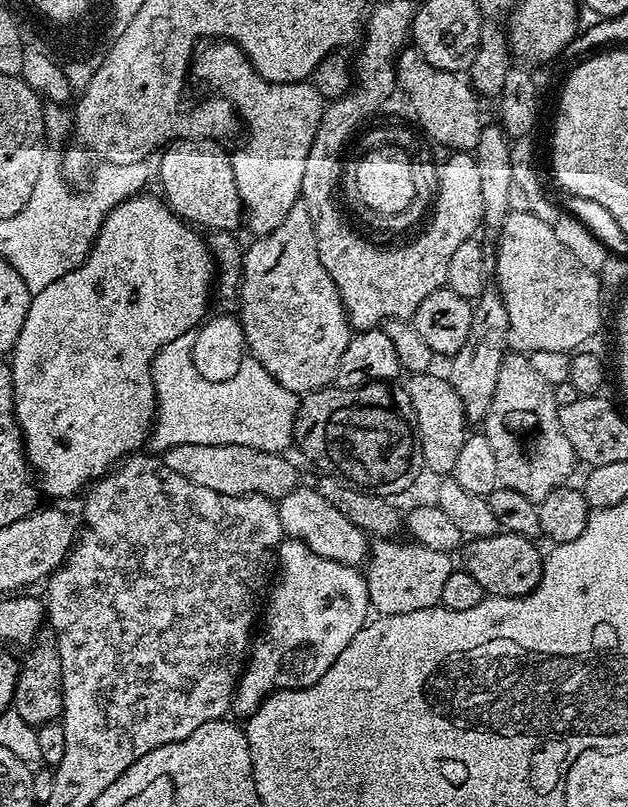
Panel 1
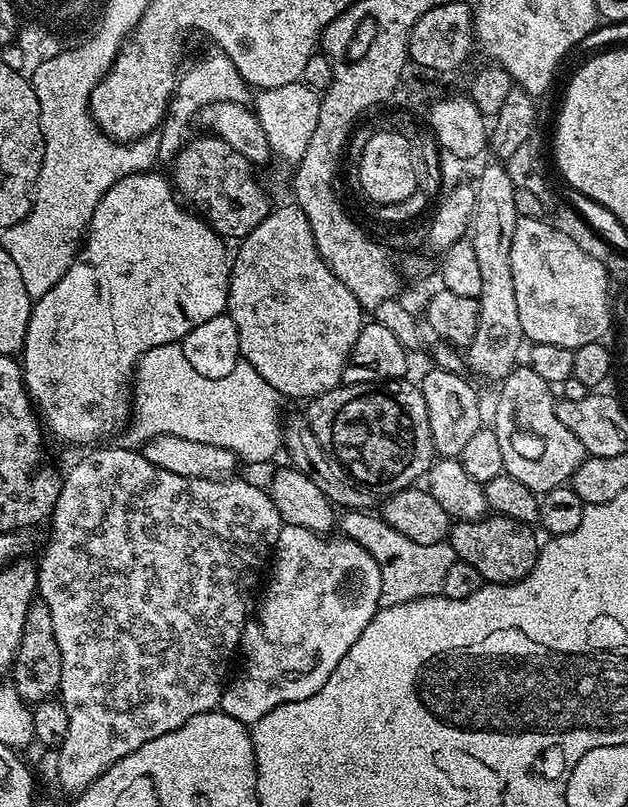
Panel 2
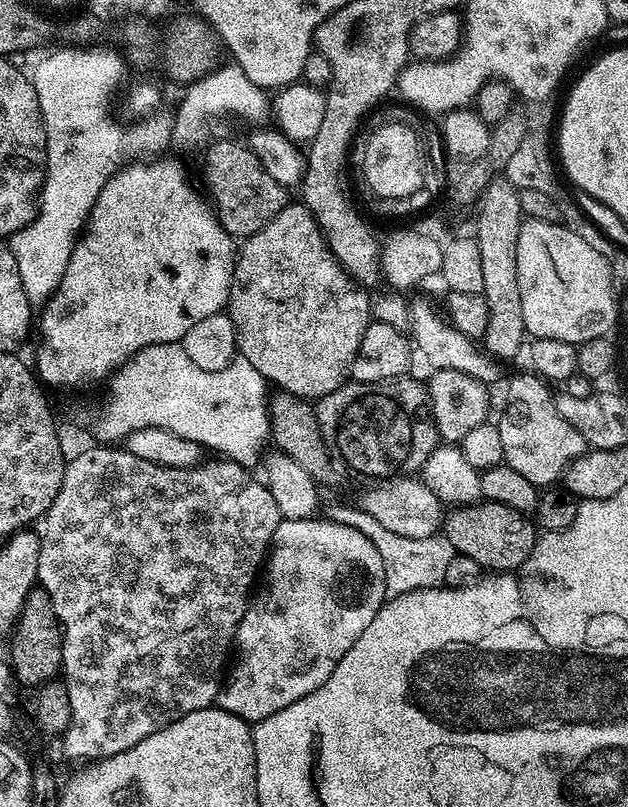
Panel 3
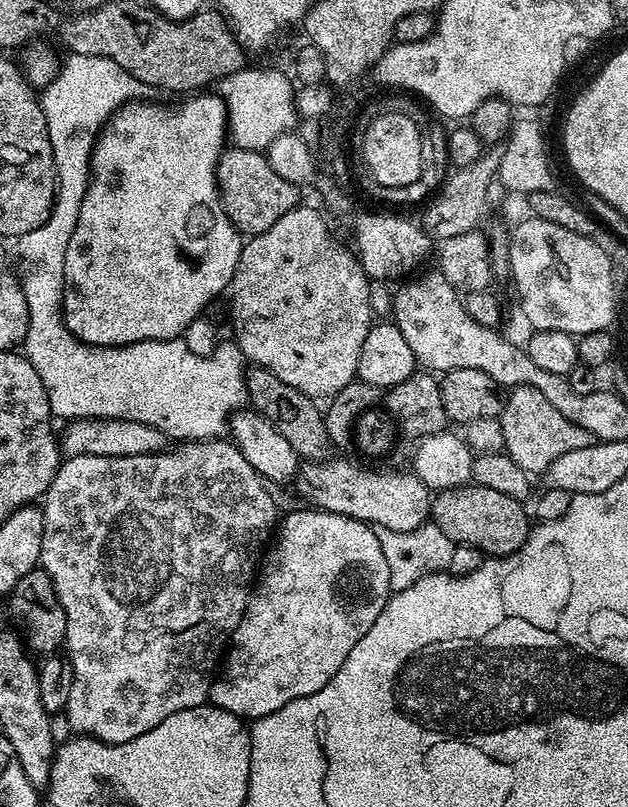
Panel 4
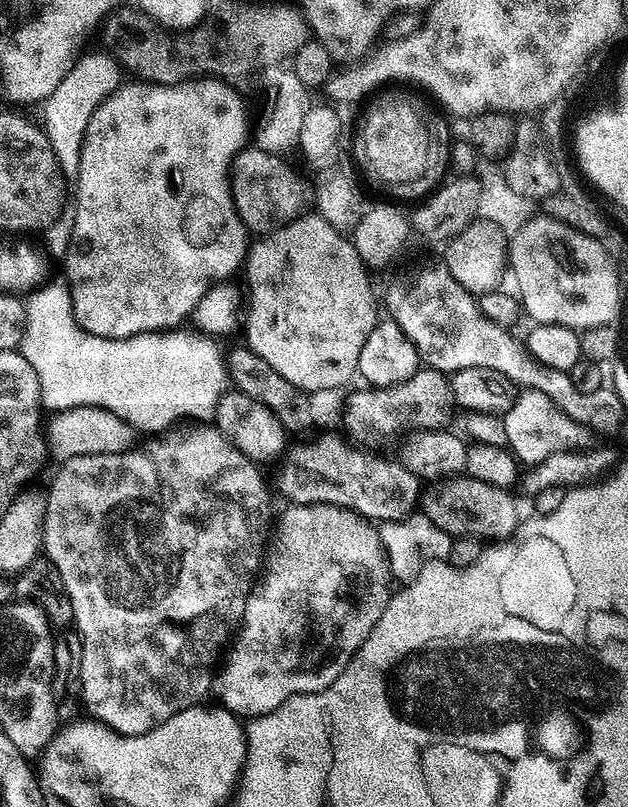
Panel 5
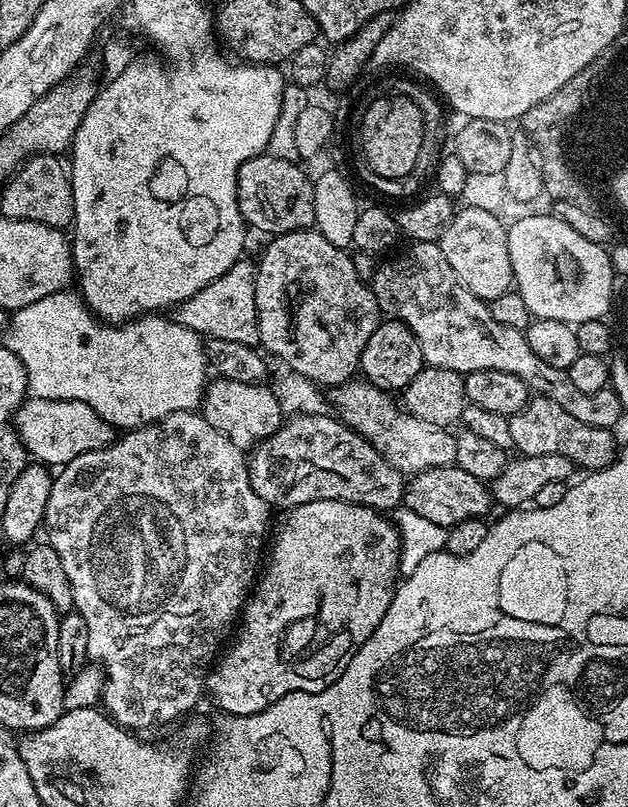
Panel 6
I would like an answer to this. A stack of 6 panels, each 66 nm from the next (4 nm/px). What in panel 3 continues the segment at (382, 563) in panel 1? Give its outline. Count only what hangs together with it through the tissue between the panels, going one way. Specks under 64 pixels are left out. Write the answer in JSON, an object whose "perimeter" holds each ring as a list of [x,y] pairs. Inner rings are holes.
{"perimeter":[[[328,504],[322,508],[325,520],[338,522],[339,525],[351,526],[360,533],[365,534],[374,542],[375,549],[382,557],[383,569],[386,570],[387,597],[401,596],[416,589],[433,588],[443,583],[446,569],[451,559],[456,556],[450,540],[442,534],[430,538],[404,538],[402,535],[388,531],[381,523],[375,521],[364,509],[353,505]]]}

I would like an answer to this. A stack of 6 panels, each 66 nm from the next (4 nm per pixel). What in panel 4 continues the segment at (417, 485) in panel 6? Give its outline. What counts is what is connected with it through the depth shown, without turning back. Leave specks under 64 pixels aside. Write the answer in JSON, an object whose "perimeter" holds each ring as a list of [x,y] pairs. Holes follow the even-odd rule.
{"perimeter":[[[469,482],[457,488],[439,489],[430,500],[430,520],[455,545],[469,544],[489,557],[499,558],[516,552],[526,542],[530,523],[524,507],[521,501],[510,498],[510,494]]]}

